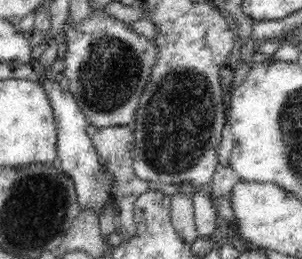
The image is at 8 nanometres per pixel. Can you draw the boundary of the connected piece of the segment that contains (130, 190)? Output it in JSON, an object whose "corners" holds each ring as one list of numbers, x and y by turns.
{"corners":[[114,125,111,127,102,127,91,136,91,139,94,142,96,151,100,155,103,170,110,171,114,175,114,182,112,182,113,199,116,203,117,215,120,216,120,230,118,234,124,242,136,236,135,203,142,194,154,190,172,198,179,193,192,197,197,192,196,188,193,188,193,185,188,182,182,182,180,185,160,182,155,184,154,182,143,181,134,174,135,137,133,136,132,126]]}

